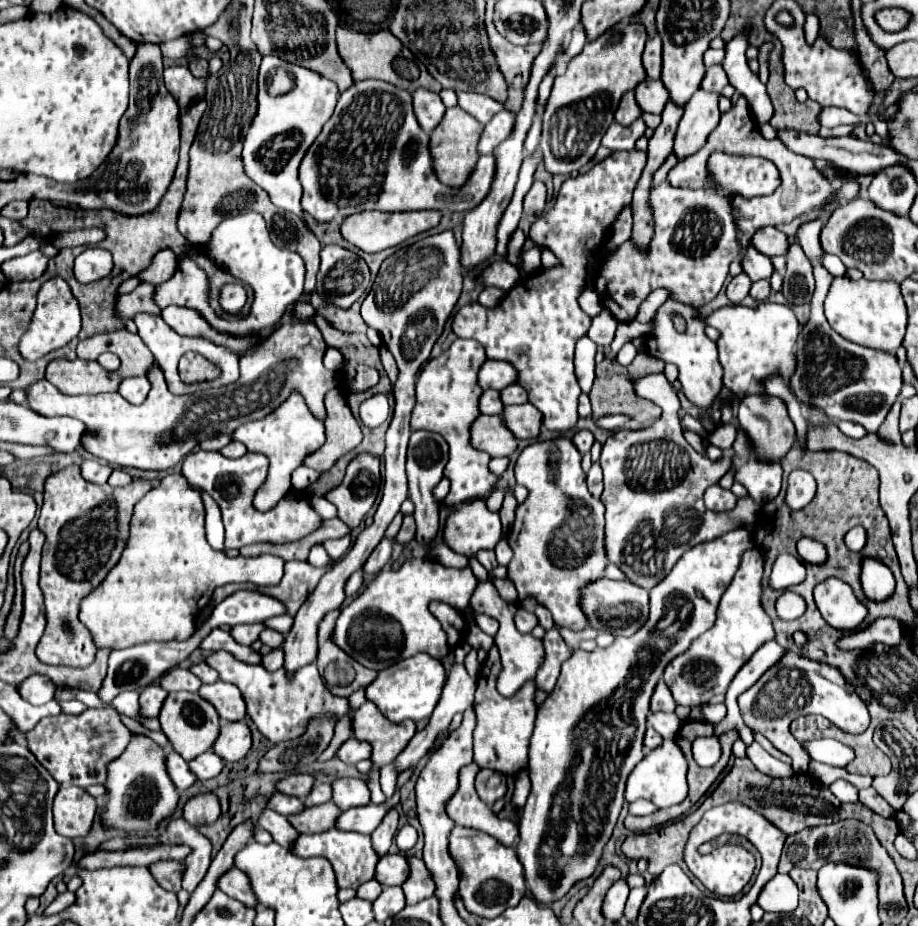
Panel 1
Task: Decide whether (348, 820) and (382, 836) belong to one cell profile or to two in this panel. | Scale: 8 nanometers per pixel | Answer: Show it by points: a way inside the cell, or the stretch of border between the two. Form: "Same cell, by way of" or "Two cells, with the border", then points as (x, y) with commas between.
Two cells, with the border (371, 836), (371, 833), (373, 833), (373, 831), (377, 829), (377, 827), (381, 824), (383, 817), (385, 817), (385, 815), (395, 806)

